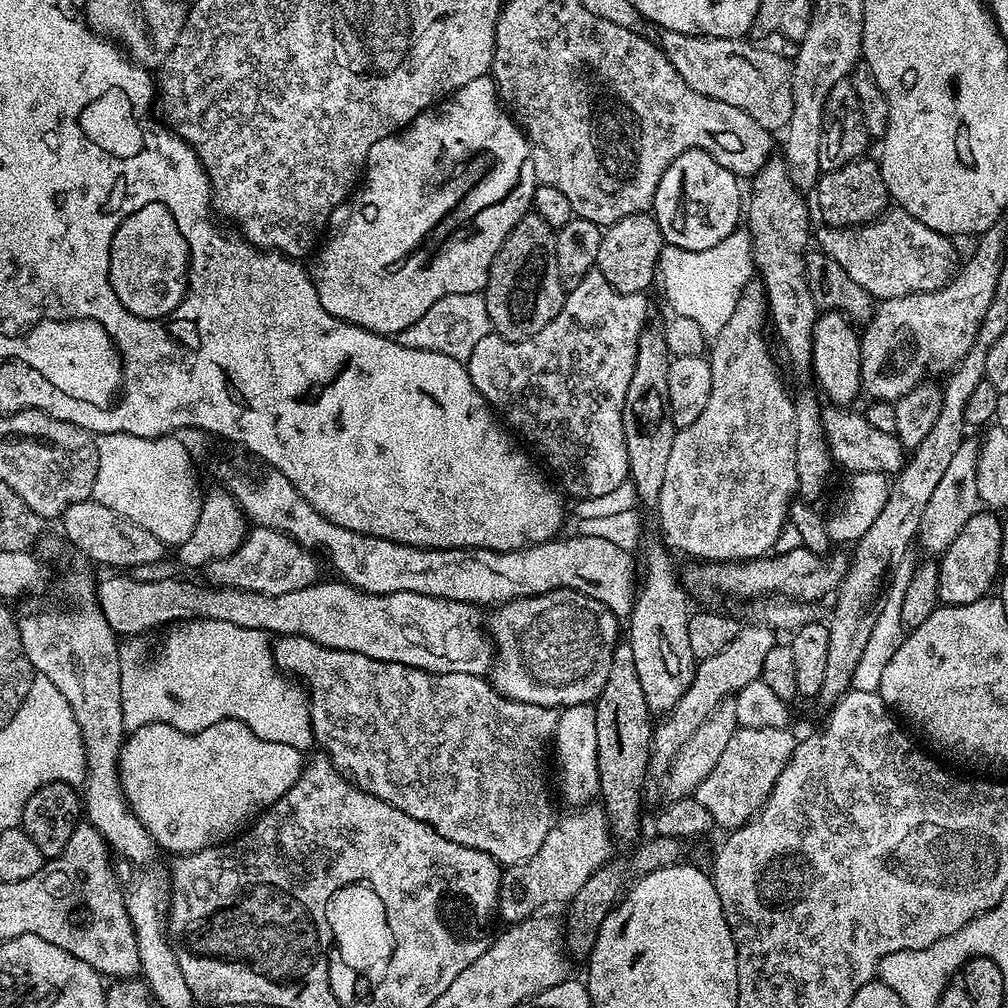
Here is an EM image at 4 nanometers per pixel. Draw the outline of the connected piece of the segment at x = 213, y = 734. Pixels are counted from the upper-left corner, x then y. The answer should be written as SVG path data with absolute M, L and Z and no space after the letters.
M237 720L214 722L201 732L174 730L174 726L151 724L128 732L120 751L120 785L132 813L146 826L157 845L171 854L187 854L223 844L244 831L261 811L282 798L298 782L306 763L295 744L274 742L254 734Z

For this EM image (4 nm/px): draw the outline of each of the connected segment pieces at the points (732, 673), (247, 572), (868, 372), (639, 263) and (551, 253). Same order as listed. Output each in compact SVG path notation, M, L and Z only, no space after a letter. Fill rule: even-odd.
M759 622L745 623L738 630L738 638L722 650L722 654L714 654L714 658L706 658L699 661L696 666L696 673L682 698L670 711L663 713L655 721L652 730L652 757L648 763L648 775L656 782L663 781L668 774L668 767L678 754L680 747L718 710L718 706L723 700L735 697L737 692L742 690L742 686L750 686L750 682L760 679L762 674L762 661L766 658L766 653L778 643L778 636L767 624Z
M253 527L229 557L213 560L206 572L213 585L221 588L241 588L261 592L267 596L290 594L290 590L302 590L321 579L320 564L309 549L273 528ZM313 556L313 557L312 557ZM320 563L320 564L319 564Z
M1003 227L991 228L975 241L976 249L968 261L959 265L958 271L945 288L936 292L919 292L906 294L898 298L881 300L875 305L870 319L862 328L860 353L862 354L862 374L860 386L865 393L869 392L872 400L901 400L914 386L925 379L924 372L947 373L964 357L966 350L974 346L974 338L982 326L982 318L986 318L986 310L994 299L994 288L998 286L998 276L1002 270L1002 258L1006 255L1004 248Z
M648 212L627 215L626 218L609 225L603 233L601 249L598 250L596 259L596 270L619 293L645 293L652 280L655 281L658 257L664 245L656 218Z
M535 210L523 216L514 226L514 230L510 230L506 242L502 242L490 266L490 274L482 295L486 302L486 310L490 314L492 332L501 336L503 340L525 340L538 334L538 330L542 330L542 326L549 324L562 310L566 289L558 274L556 234L549 224L542 222Z

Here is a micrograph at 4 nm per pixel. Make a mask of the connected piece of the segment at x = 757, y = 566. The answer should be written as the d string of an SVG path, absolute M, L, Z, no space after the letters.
M804 547L798 550L786 550L775 554L765 554L754 560L729 560L727 562L692 562L685 572L682 572L682 583L685 589L697 588L700 592L708 592L717 588L720 592L729 592L732 596L756 596L755 598L787 598L801 602L820 602L823 596L831 597L840 587L844 576L848 573L849 557L840 550L829 551L826 556L819 556Z

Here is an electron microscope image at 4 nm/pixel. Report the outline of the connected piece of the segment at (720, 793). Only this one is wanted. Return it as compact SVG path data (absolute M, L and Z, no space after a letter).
M737 728L722 758L718 758L714 770L702 778L694 793L696 800L710 810L713 825L720 827L721 824L724 830L731 830L751 820L772 793L797 743L798 736L788 728Z

